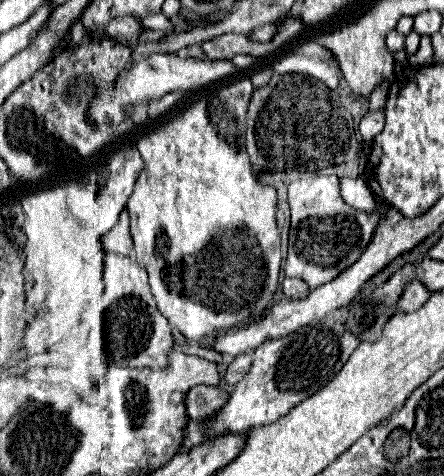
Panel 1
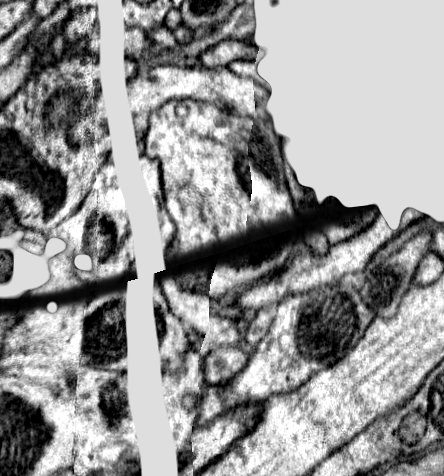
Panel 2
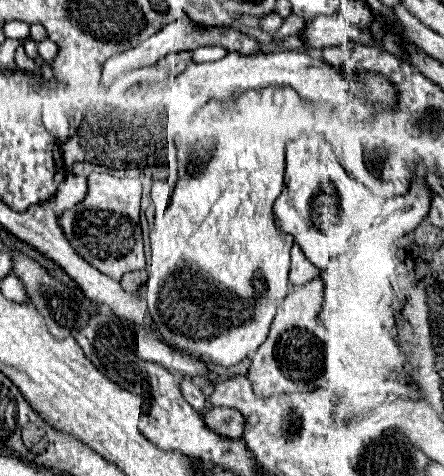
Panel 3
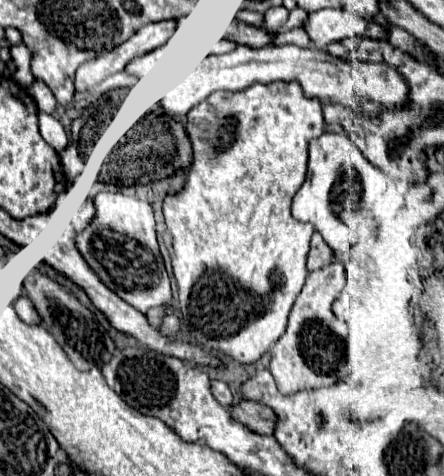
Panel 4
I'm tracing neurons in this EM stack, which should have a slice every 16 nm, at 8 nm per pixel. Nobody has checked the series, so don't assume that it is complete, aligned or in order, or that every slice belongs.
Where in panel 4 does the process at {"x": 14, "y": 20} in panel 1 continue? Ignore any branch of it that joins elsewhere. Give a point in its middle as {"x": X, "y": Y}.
{"x": 434, "y": 7}

